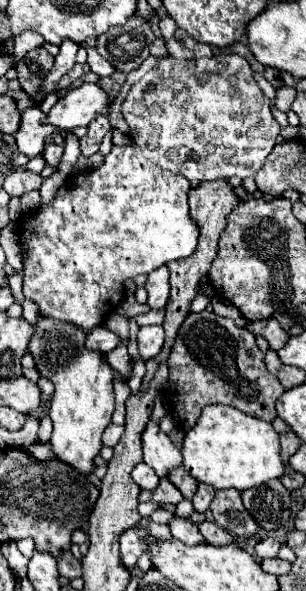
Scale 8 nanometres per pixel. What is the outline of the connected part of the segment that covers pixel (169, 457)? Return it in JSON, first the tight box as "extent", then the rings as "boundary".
{"extent":[142,398,182,478],"boundary":[[[158,398],[156,404],[154,404],[154,412],[150,416],[150,422],[148,422],[148,426],[146,426],[144,434],[142,434],[144,462],[150,468],[154,468],[158,478],[166,478],[170,470],[174,470],[174,468],[178,468],[182,464],[180,450],[158,428],[158,422],[160,422],[160,418],[166,416],[166,412],[168,412],[166,402],[162,398]]]}

